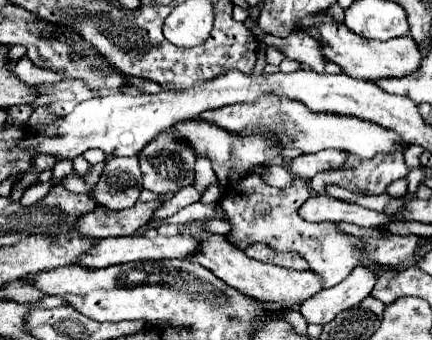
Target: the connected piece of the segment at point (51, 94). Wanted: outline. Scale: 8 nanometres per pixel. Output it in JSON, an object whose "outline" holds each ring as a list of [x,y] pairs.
{"outline":[[[62,79],[56,85],[44,85],[42,95],[34,101],[32,107],[52,103],[56,115],[62,117],[62,115],[68,115],[78,103],[82,103],[82,101],[86,101],[90,97],[94,97],[94,93],[82,81]]]}

